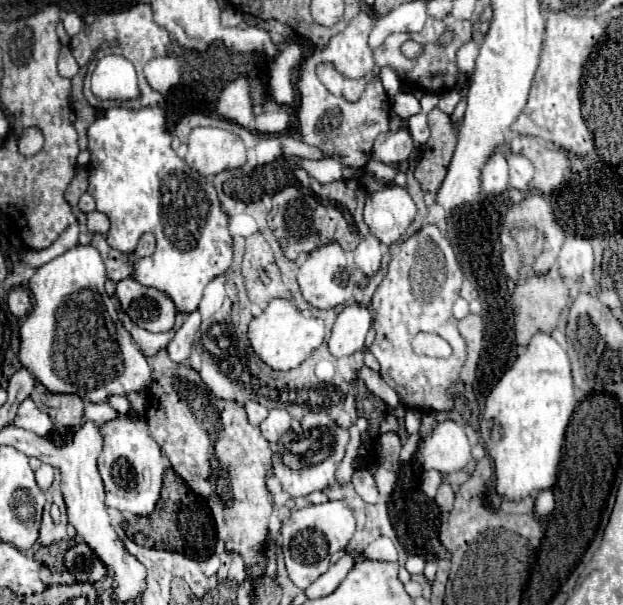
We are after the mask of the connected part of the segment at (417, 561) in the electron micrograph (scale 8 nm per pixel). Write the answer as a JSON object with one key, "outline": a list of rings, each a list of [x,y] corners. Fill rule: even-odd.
{"outline":[[[409,556],[407,564],[405,564],[407,572],[411,576],[417,576],[417,574],[423,574],[423,568],[425,568],[425,560],[421,556]]]}

